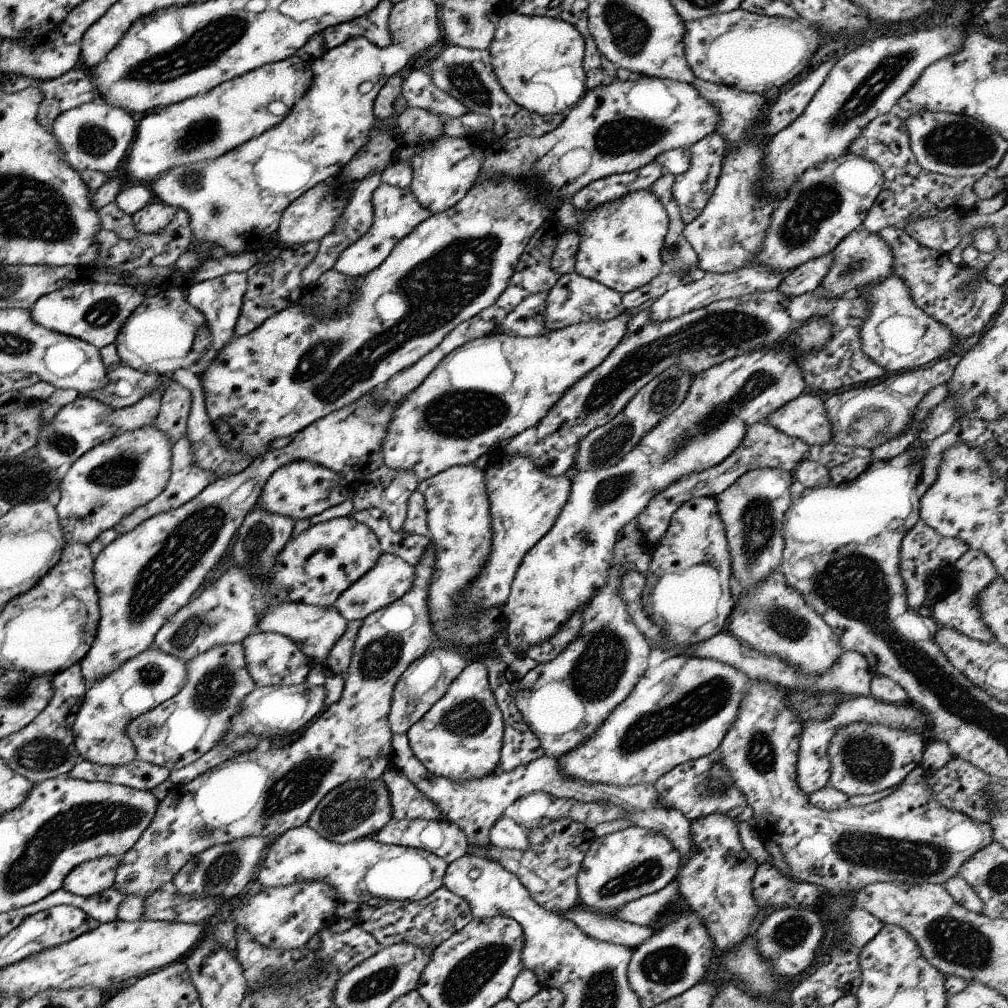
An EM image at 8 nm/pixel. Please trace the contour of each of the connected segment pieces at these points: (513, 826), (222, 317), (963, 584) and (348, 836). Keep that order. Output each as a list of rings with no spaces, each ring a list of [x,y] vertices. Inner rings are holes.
[[[501,814],[488,830],[488,840],[491,845],[500,849],[525,850],[528,845],[528,831],[514,819]]]
[[[236,272],[227,273],[198,283],[192,283],[184,287],[187,302],[203,313],[211,333],[210,345],[204,354],[200,356],[200,359],[191,366],[192,372],[197,376],[209,366],[214,356],[220,351],[220,348],[223,348],[231,340],[245,287],[245,273]]]
[[[967,549],[955,562],[957,572],[956,583],[953,584],[945,595],[940,596],[933,605],[931,618],[938,626],[947,629],[954,629],[969,638],[992,643],[994,636],[988,626],[980,619],[980,614],[974,608],[974,598],[982,588],[985,588],[989,581],[997,575],[993,563],[977,549]]]
[[[381,778],[347,781],[327,792],[317,803],[306,825],[324,839],[336,843],[348,843],[360,838],[372,837],[391,820],[389,795]]]

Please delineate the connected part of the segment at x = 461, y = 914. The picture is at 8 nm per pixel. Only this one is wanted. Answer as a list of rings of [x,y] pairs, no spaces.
[[[440,886],[429,896],[421,900],[386,901],[380,898],[370,898],[358,905],[355,925],[369,933],[375,942],[381,946],[391,946],[395,943],[408,942],[420,947],[436,947],[447,940],[452,934],[459,932],[473,915],[468,904],[457,894],[449,892],[445,886]]]

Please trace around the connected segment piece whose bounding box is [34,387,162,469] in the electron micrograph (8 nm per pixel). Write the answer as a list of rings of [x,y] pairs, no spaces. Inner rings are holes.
[[[161,388],[152,390],[138,403],[116,409],[103,404],[93,397],[78,396],[73,402],[62,406],[53,420],[41,426],[36,440],[37,454],[48,468],[57,468],[61,464],[73,464],[91,447],[104,443],[113,437],[118,437],[127,431],[134,431],[147,425],[153,425],[159,410]]]

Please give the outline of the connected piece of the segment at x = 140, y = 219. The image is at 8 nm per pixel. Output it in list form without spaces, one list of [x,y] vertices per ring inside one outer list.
[[[152,200],[148,205],[137,210],[130,217],[139,236],[141,234],[149,235],[159,232],[162,228],[165,228],[165,225],[173,218],[175,213],[175,207]]]

